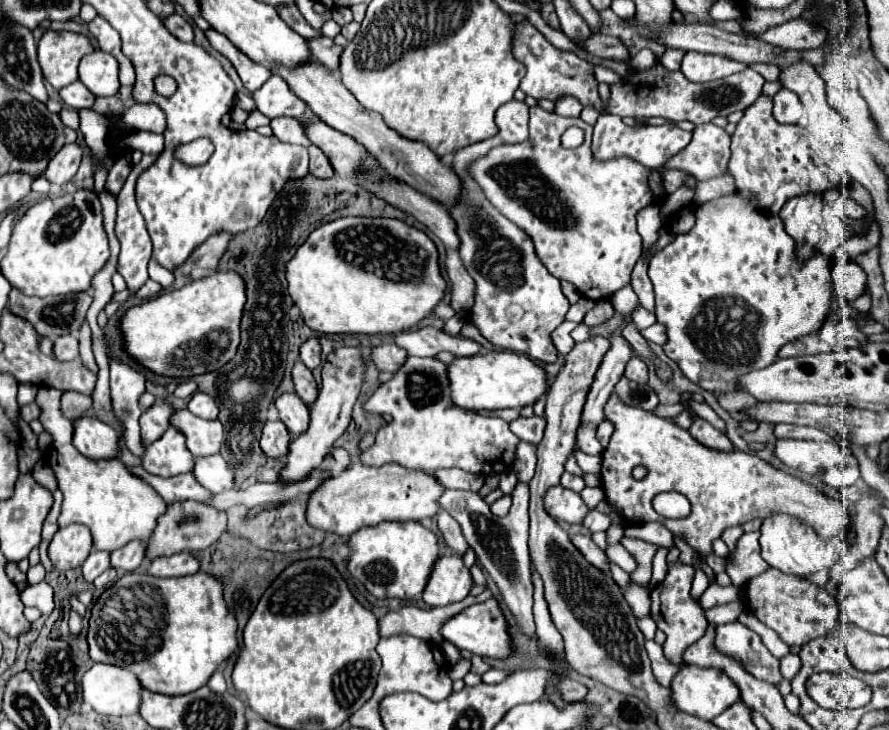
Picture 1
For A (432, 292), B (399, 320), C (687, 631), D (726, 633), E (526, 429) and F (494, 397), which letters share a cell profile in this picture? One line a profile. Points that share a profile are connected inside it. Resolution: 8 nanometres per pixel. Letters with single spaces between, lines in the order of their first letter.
A B
C
D
E
F

